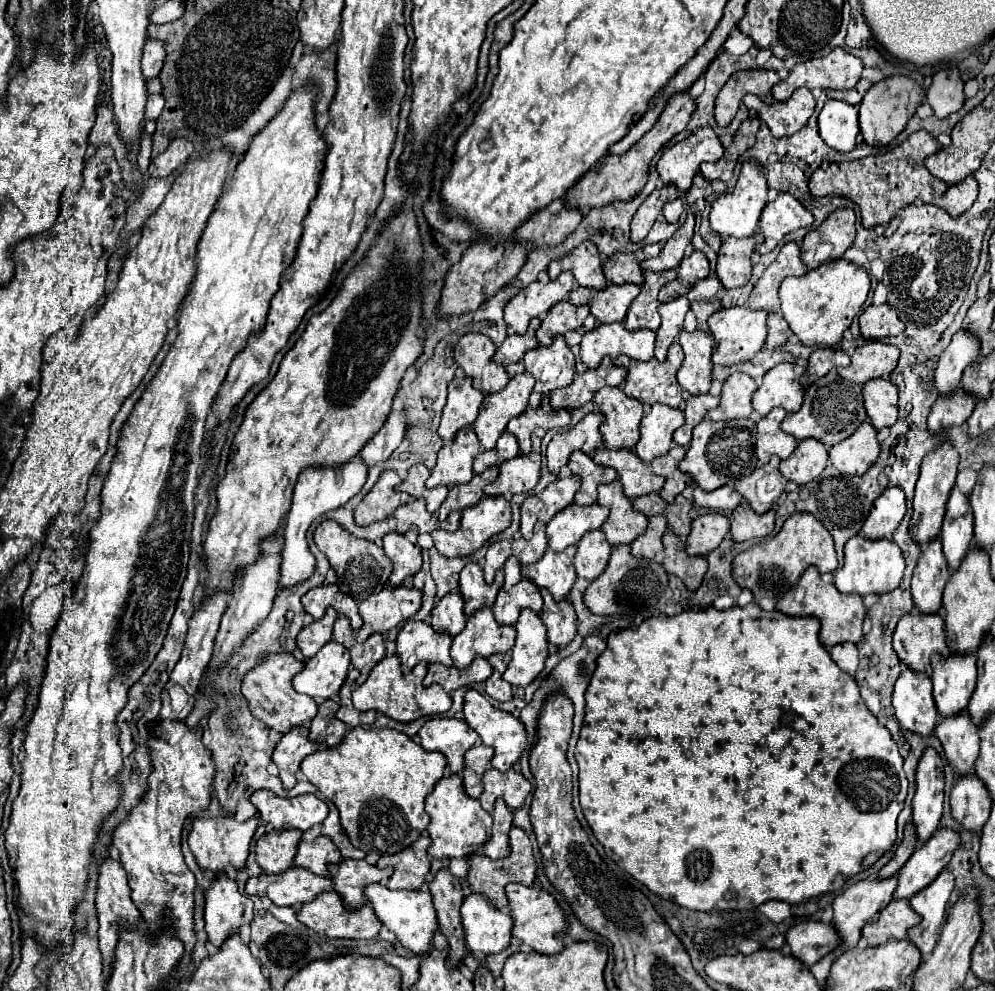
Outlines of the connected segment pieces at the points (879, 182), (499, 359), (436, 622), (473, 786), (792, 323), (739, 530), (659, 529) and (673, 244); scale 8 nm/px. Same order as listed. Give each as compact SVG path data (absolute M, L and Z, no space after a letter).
M917 131L909 135L899 147L893 147L891 151L883 155L869 155L869 157L863 157L851 163L829 163L827 169L819 167L811 175L809 191L815 197L825 197L825 195L843 197L845 195L847 199L851 199L853 203L861 207L863 227L869 227L869 229L891 223L897 211L911 205L915 197L921 197L923 203L935 203L937 207L945 209L951 217L959 217L973 205L979 185L973 176L951 187L945 185L941 179L933 177L925 167L925 159L933 155L933 151L939 151L939 149L941 149L941 143L931 133Z
M535 317L535 319L531 319L529 329L527 329L525 335L509 335L509 337L501 343L501 347L495 351L493 361L495 361L495 363L501 363L501 365L511 365L511 363L521 361L523 355L525 355L529 349L539 347L537 337L535 337L535 331L537 331L539 325L541 325L541 321Z
M459 591L445 595L431 611L431 615L431 625L435 627L435 631L447 631L453 637L461 633L467 623L467 615L463 611L463 597L459 595Z
M475 745L465 753L465 769L463 769L463 787L469 797L479 797L483 791L481 777L489 767L493 757L493 749L487 745Z
M847 259L827 261L817 269L807 271L803 277L785 277L779 289L781 311L791 331L799 337L803 345L835 347L843 331L849 329L853 317L861 311L871 281L863 267L855 267Z
M741 501L741 505L733 511L731 535L735 541L765 537L773 531L773 527L775 527L775 511L767 511L759 515L751 509L747 501Z
M655 515L649 519L649 525L645 533L641 533L633 543L631 543L631 553L635 557L643 559L653 559L659 549L663 549L663 531L667 529L667 519L665 515Z
M687 213L685 223L675 231L675 235L663 245L661 253L655 259L645 259L641 263L643 269L649 271L667 271L667 269L677 269L677 265L683 259L685 247L691 243L693 237L693 227L695 227L695 217L693 213Z

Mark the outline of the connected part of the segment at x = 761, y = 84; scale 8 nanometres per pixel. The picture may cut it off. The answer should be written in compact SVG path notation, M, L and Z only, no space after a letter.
M751 69L751 71L737 71L731 75L731 79L725 83L721 93L715 101L715 121L719 127L727 127L731 119L735 117L741 99L747 93L757 93L761 101L773 103L771 89L779 81L779 75L775 71L767 69Z

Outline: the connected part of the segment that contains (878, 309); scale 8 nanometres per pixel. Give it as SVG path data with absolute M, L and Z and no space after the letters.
M887 303L869 305L859 317L859 325L861 325L861 335L865 339L891 337L899 335L905 329L905 325L897 317L897 311L891 309Z

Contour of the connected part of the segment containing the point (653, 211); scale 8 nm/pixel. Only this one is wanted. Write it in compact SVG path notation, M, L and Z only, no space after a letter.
M663 185L661 189L655 189L639 207L639 211L635 213L635 219L631 221L631 241L639 243L647 237L647 233L651 231L653 223L657 221L663 205L667 201L677 199L679 193L673 185Z

